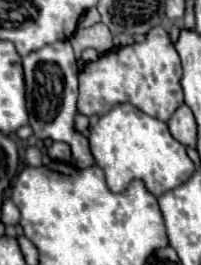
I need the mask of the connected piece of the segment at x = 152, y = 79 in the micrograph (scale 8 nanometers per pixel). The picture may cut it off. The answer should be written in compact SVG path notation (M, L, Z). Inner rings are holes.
M158 26L152 28L144 42L114 48L106 52L96 62L88 62L80 72L80 96L78 96L78 112L92 116L92 114L106 114L112 106L130 102L148 116L158 120L168 120L174 110L184 104L182 86L178 80L182 78L182 64L176 48L170 44L166 28Z

